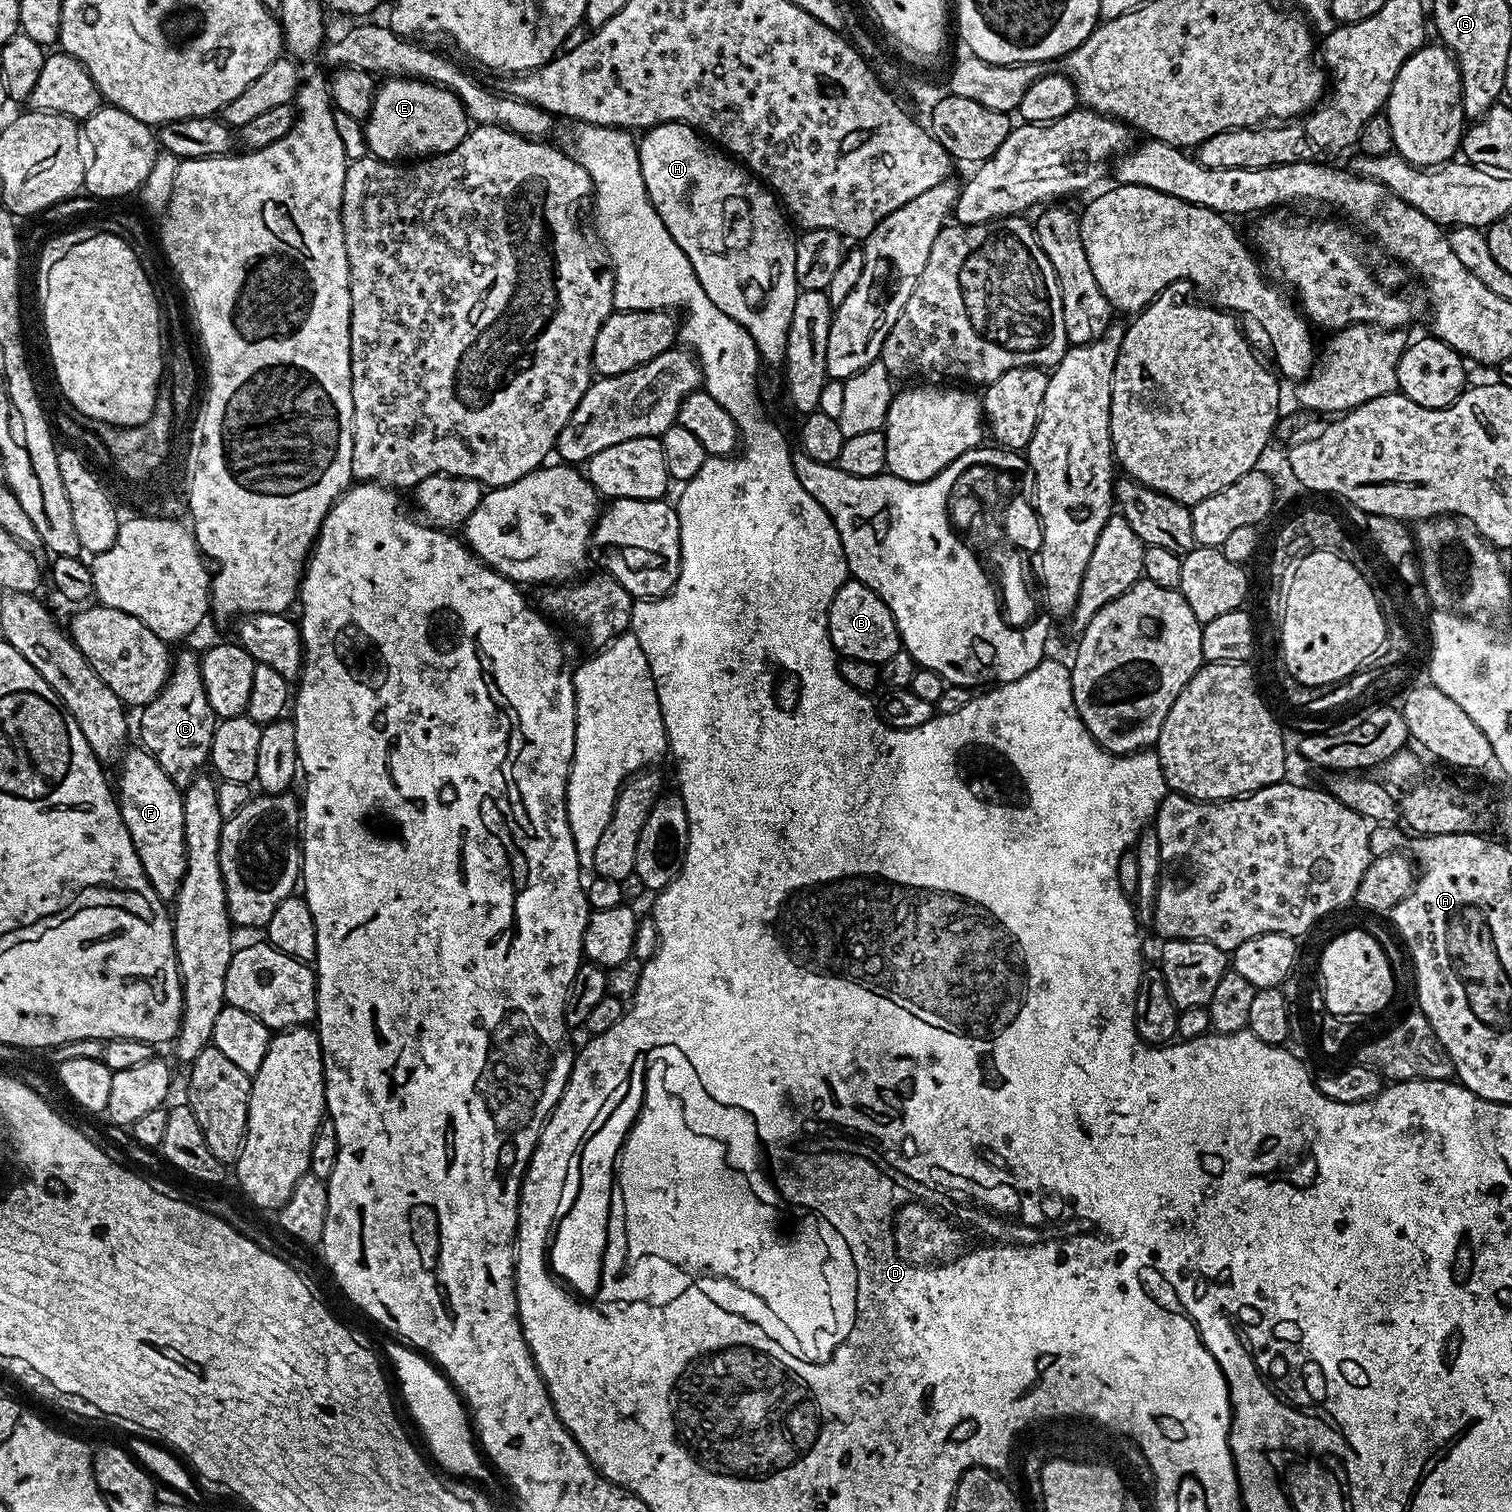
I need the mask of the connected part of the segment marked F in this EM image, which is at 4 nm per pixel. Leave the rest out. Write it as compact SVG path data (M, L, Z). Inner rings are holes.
M129 747L118 761L120 781L115 781L114 792L118 797L122 822L126 822L126 830L130 830L130 842L134 842L134 850L138 854L138 862L142 862L142 870L146 870L146 878L150 886L154 886L161 900L172 902L180 889L182 878L186 874L186 838L184 837L184 798L181 789L158 766L158 762L143 747Z

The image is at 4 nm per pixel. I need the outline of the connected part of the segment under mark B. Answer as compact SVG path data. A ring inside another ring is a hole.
M855 578L845 580L838 594L834 594L834 602L830 602L828 636L841 657L858 658L871 664L884 664L886 658L891 658L902 648L896 623L886 602Z

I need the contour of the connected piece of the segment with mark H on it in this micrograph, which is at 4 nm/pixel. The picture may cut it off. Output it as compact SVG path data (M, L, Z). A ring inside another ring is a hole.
M671 120L665 124L656 124L639 137L638 147L642 178L646 182L646 190L650 194L652 205L658 210L666 230L670 230L674 242L678 242L678 246L686 254L690 266L694 266L694 274L698 278L698 282L702 282L702 290L706 290L706 298L710 298L710 302L714 302L714 306L718 306L718 310L722 310L722 314L734 318L734 322L738 322L748 331L750 338L754 338L754 346L765 365L783 365L786 346L788 345L788 331L790 330L790 322L794 318L794 306L798 295L796 275L794 274L797 237L792 236L791 230L788 229L789 217L786 215L776 193L765 187L739 159L733 158L729 153L721 150L713 141L705 138L697 129L691 128L689 124L680 124L677 120Z

